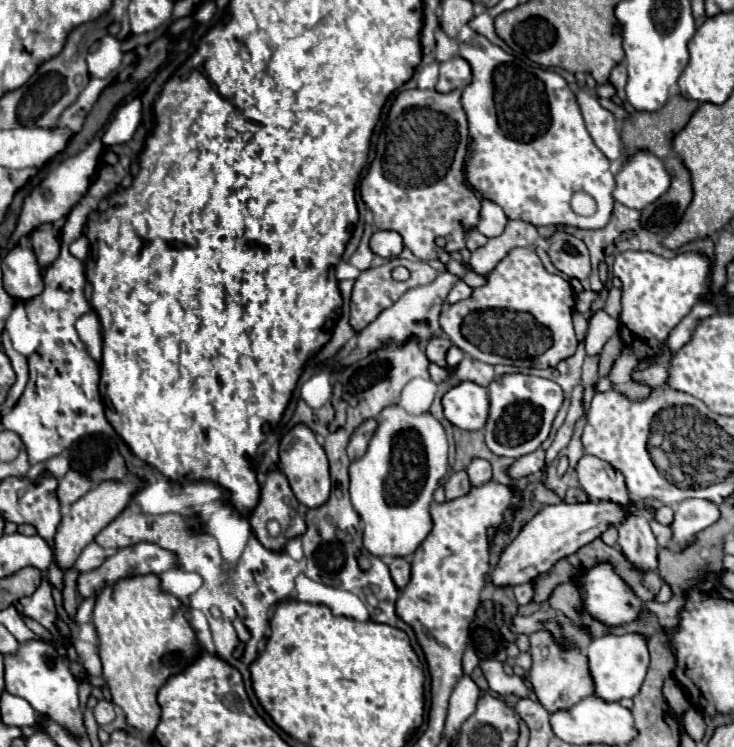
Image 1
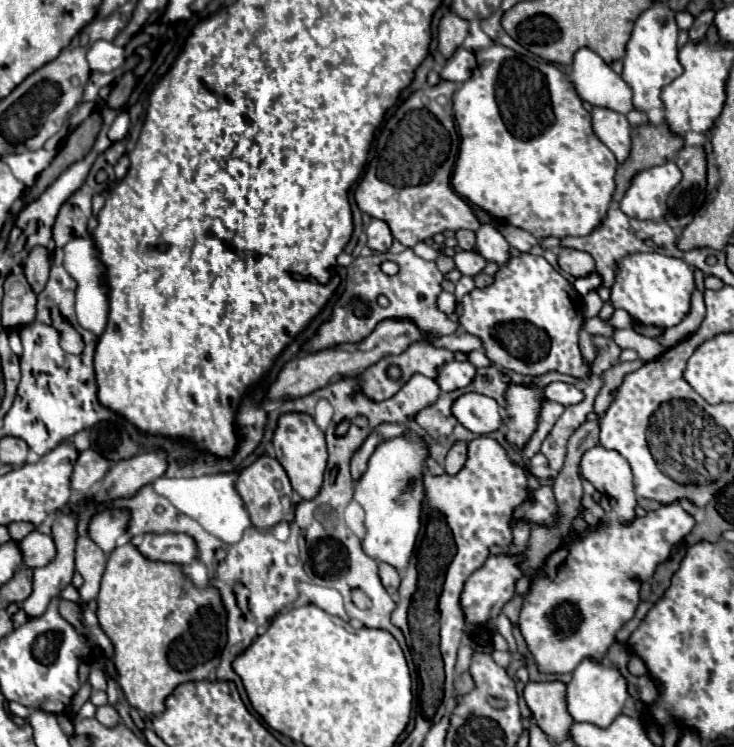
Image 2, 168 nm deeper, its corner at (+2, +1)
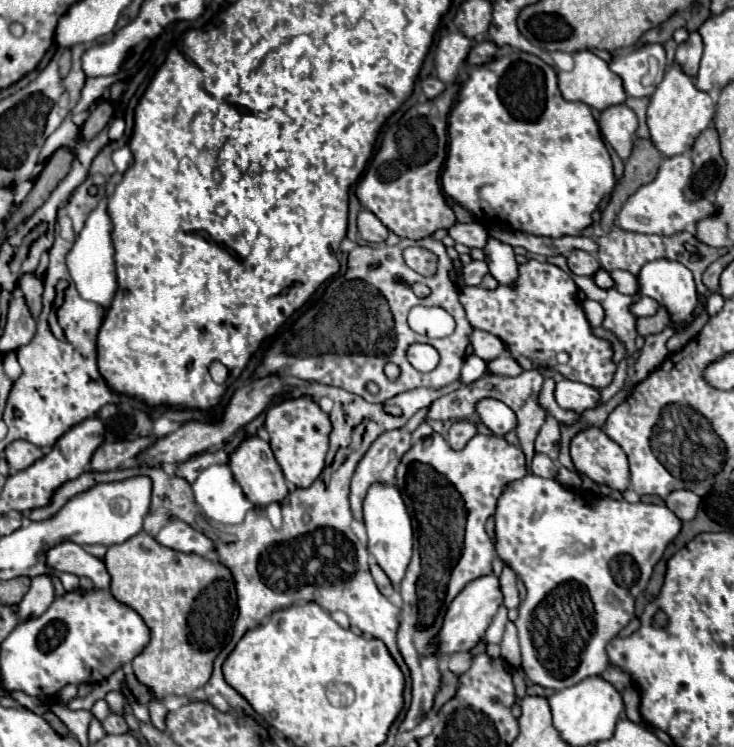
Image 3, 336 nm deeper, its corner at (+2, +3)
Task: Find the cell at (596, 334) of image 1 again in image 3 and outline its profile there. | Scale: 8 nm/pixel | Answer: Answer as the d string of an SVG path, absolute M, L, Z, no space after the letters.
M572 250L568 256L568 268L580 276L592 276L600 268L600 264L592 254L584 250Z

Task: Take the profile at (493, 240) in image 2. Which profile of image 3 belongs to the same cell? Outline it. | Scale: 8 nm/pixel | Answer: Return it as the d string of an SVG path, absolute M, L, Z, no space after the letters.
M488 238L484 246L486 262L490 268L490 274L500 284L510 284L518 276L518 262L514 258L514 248L506 242L500 242L496 238Z

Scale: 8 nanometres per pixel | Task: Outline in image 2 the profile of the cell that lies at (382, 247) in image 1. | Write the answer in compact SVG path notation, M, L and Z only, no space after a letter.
M370 218L370 224L366 226L366 236L368 236L368 246L374 252L386 252L392 244L392 232L386 222Z

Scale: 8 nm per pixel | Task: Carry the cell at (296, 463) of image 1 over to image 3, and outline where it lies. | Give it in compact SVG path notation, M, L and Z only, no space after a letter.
M308 396L284 400L266 412L266 430L270 434L272 452L286 480L298 488L308 488L324 468L324 456L329 449L329 434L332 430L328 416Z

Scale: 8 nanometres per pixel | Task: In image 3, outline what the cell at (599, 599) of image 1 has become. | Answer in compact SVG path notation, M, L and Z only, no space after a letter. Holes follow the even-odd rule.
M526 474L522 480L506 486L494 520L496 552L526 584L526 598L514 622L520 634L522 670L534 684L552 690L574 686L582 678L598 676L606 668L606 644L634 618L636 596L646 588L652 568L682 528L682 520L666 506L618 502L608 496L590 500L590 496L578 490L564 488L558 480L538 478L536 474ZM574 546L584 546L584 550L574 552Z

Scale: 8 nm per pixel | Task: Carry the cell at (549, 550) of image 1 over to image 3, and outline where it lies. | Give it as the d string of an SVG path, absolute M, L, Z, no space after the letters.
M486 574L468 582L464 590L454 598L454 602L450 602L450 610L446 612L446 622L442 626L442 654L474 648L478 640L482 640L500 604L502 604L502 590L494 574Z

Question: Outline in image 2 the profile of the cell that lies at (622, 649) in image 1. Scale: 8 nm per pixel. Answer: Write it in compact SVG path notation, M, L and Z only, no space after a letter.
M584 660L572 674L566 686L566 708L574 722L588 722L598 728L608 728L616 716L622 714L624 702L628 698L626 680L614 666L602 666L592 660Z

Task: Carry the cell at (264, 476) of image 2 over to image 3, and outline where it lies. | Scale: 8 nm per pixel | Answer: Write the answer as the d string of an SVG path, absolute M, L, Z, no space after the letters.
M250 436L242 442L242 446L230 456L230 462L228 462L236 482L240 484L244 496L256 506L256 508L266 508L268 504L272 502L278 502L282 504L284 498L288 496L288 486L286 486L286 480L284 480L284 474L270 450L270 444L260 440L258 436Z

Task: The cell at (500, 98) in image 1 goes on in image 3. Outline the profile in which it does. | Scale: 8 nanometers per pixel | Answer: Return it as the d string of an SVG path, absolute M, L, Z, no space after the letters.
M512 50L510 54L504 54L500 58L494 58L488 64L476 66L470 72L470 78L462 84L458 102L450 112L450 126L448 126L448 136L450 136L450 152L442 170L442 188L444 192L454 198L462 208L474 214L476 220L480 220L480 214L488 220L506 224L510 230L518 230L524 234L534 234L534 236L552 236L558 238L562 234L572 234L578 236L586 226L592 224L592 214L598 210L600 202L612 192L614 188L614 166L610 160L610 154L602 142L598 124L592 116L592 110L584 102L568 102L558 90L558 76L552 66L548 66L544 60L540 60L534 54Z

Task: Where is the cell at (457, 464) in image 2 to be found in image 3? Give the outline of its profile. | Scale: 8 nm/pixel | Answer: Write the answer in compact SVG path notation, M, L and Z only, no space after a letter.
M456 422L456 424L450 426L450 432L448 432L448 444L450 444L452 450L462 450L474 434L476 434L474 424L468 424L468 422Z

